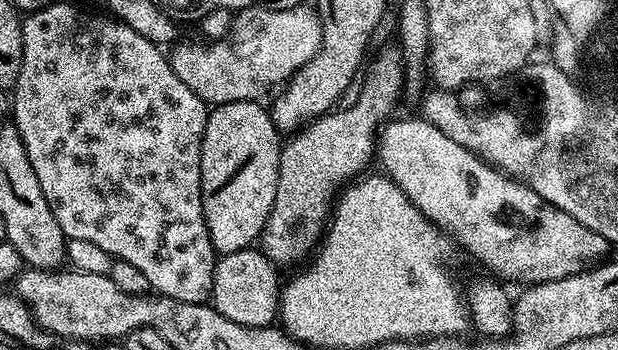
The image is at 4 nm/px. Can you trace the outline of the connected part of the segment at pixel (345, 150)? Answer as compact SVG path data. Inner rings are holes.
M398 47L395 48L383 48L376 56L374 53L370 57L365 70L367 81L359 92L356 104L348 108L340 107L312 120L302 131L292 135L288 144L286 141L282 145L275 201L261 235L261 251L273 265L306 261L312 249L320 243L337 193L348 182L368 171L367 163L377 152L379 129L394 113L391 111L395 103L400 103L403 94L405 56Z

